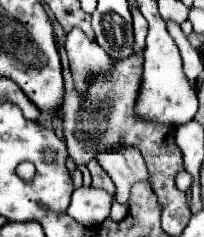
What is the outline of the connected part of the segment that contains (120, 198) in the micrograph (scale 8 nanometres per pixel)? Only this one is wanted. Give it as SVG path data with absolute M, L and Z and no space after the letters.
M117 146L99 152L97 162L113 178L117 186L117 202L129 204L129 190L139 180L149 180L141 152L135 146Z

